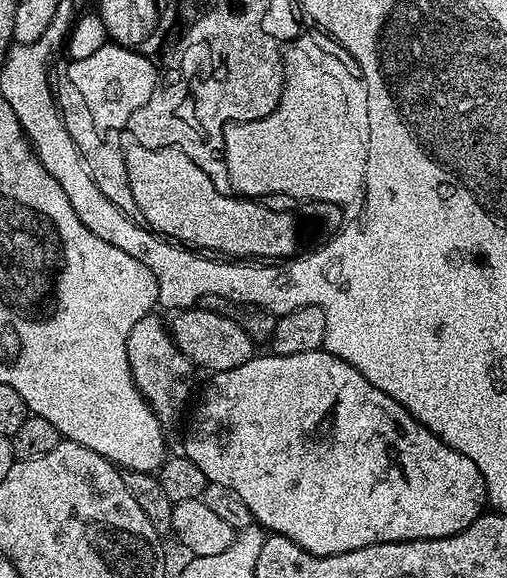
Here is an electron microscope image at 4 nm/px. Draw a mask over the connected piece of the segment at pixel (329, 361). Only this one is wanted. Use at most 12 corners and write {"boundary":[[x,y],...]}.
{"boundary":[[325,348],[217,371],[185,457],[323,558],[447,538],[468,460]]}

